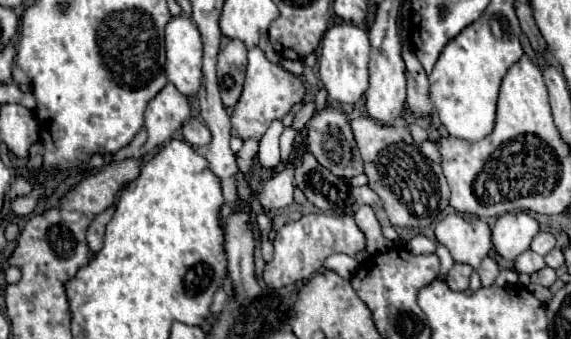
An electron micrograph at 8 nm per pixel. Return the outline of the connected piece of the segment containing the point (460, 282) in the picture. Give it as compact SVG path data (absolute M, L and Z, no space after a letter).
M455 264L447 274L447 286L455 292L463 292L469 288L469 276L473 268L467 264Z

